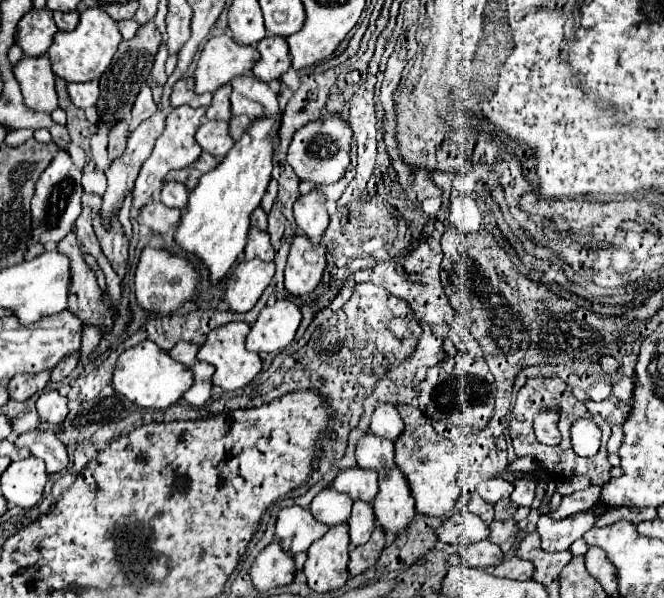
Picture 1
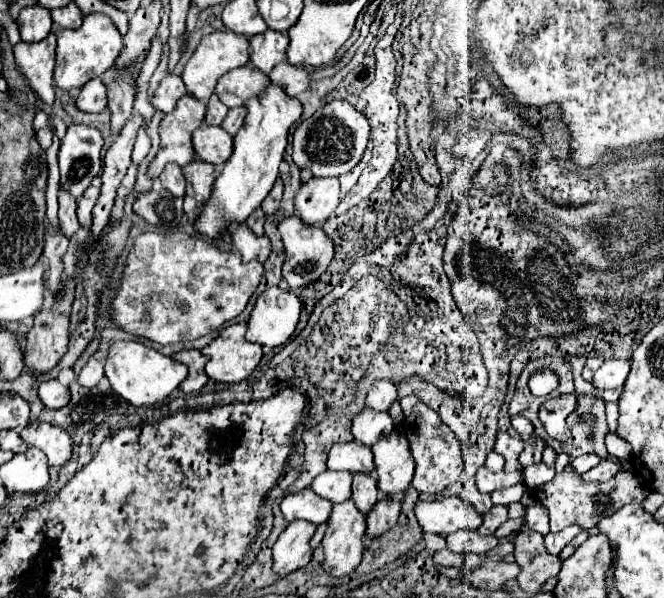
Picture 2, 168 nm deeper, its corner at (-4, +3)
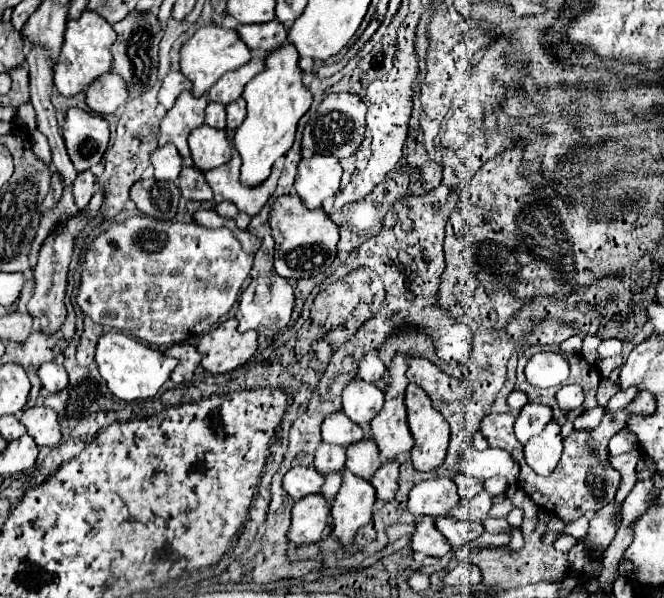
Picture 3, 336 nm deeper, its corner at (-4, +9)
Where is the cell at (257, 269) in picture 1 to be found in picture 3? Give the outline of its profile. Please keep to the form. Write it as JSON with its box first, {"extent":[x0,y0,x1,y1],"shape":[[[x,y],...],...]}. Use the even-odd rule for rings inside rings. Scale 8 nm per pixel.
{"extent":[77,216,253,344],"shape":[[[131,216],[111,224],[101,232],[85,252],[77,304],[93,322],[131,334],[147,344],[165,344],[187,340],[187,336],[207,334],[217,320],[235,304],[239,288],[253,266],[253,256],[241,250],[241,244],[229,228],[205,228],[193,222],[163,222],[149,216]]]}

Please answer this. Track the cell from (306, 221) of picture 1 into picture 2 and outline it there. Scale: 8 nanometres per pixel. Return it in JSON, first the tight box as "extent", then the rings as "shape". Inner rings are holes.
{"extent":[295,178,339,226],"shape":[[[311,178],[295,196],[295,210],[305,224],[321,226],[339,204],[337,178]]]}

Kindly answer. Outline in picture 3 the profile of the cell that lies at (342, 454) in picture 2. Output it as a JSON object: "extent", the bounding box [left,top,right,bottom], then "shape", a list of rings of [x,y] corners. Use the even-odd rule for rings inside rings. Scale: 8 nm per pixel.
{"extent":[321,412,365,446],"shape":[[[343,412],[327,414],[321,424],[321,436],[325,442],[349,446],[357,440],[361,440],[365,434],[359,424],[355,424],[351,418],[347,418]]]}

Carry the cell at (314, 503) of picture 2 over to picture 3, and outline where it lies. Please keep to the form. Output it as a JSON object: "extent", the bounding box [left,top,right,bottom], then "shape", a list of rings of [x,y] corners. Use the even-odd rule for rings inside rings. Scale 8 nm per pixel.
{"extent":[283,466,323,500],"shape":[[[293,466],[283,478],[283,488],[295,500],[319,492],[321,486],[323,486],[323,474],[319,474],[313,466]]]}

